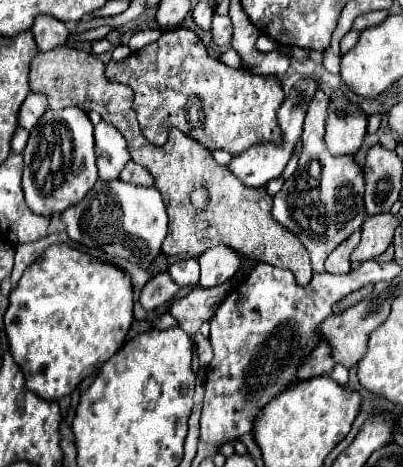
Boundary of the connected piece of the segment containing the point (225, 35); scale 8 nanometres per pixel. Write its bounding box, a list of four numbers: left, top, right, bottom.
[211,16,233,46]

